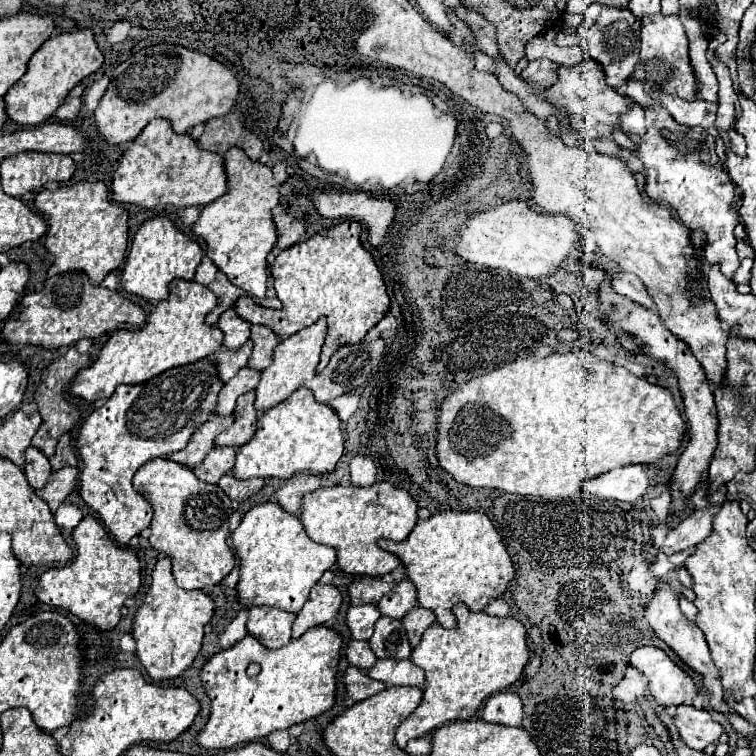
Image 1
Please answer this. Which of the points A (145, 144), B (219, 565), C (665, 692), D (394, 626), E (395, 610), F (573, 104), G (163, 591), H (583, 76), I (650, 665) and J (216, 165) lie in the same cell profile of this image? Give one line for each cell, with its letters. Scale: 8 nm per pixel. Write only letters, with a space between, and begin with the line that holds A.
A J
B
C I
D
E
F H
G

